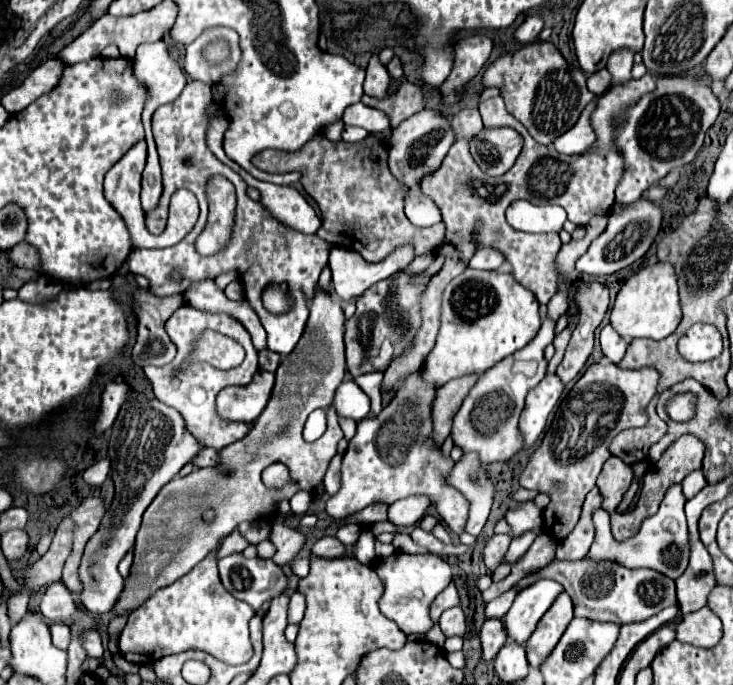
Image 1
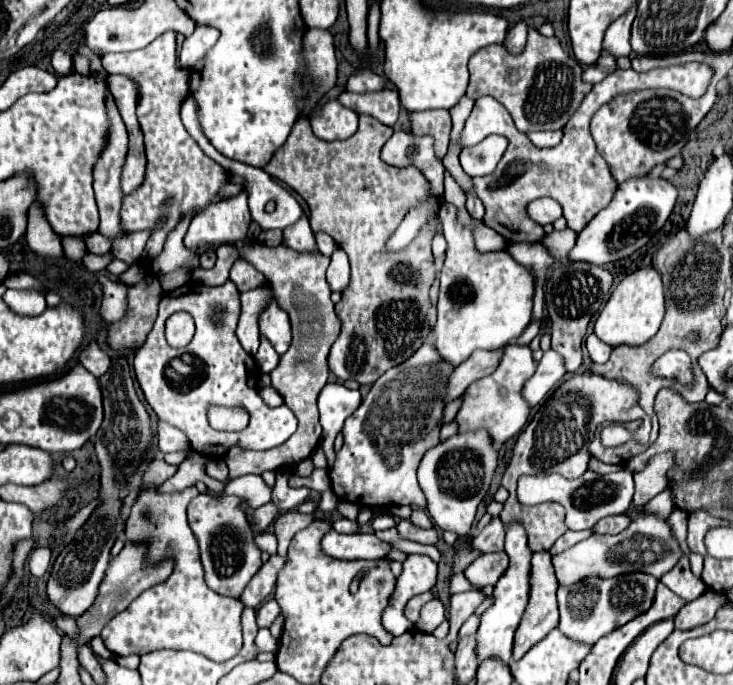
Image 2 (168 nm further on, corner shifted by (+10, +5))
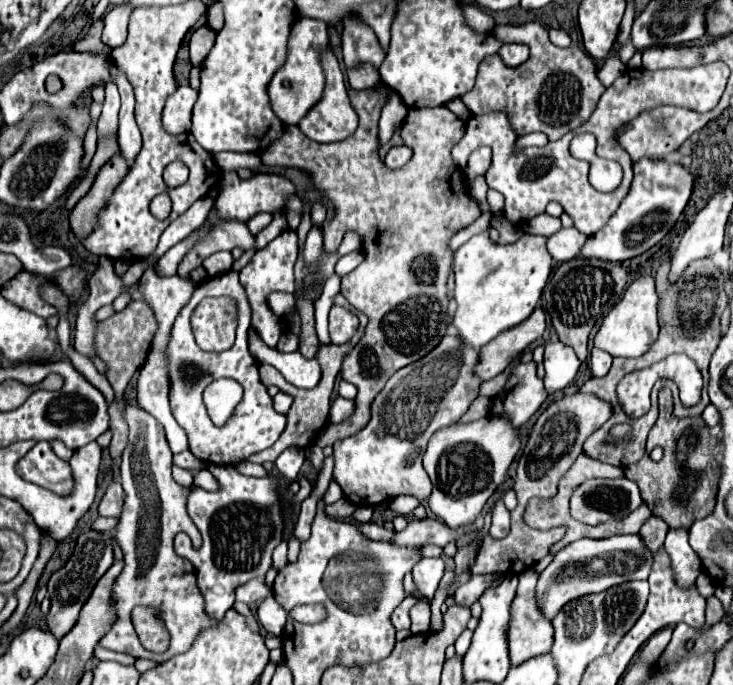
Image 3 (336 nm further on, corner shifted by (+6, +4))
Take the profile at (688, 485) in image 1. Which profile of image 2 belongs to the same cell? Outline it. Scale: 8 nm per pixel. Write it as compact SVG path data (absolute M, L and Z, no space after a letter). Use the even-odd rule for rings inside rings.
M665 489L661 491L657 497L653 497L645 507L643 511L645 513L655 513L659 517L669 517L669 513L673 511L673 495L671 495L671 489Z

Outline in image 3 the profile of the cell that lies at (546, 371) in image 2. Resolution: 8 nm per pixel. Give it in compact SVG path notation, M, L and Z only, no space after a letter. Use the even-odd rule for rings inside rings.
M553 342L545 346L545 390L549 394L563 390L577 374L579 370L579 360L575 356L575 352L561 344L561 342Z

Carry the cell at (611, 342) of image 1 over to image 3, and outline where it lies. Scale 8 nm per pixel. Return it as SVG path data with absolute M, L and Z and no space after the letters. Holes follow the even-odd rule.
M593 348L591 350L591 370L593 370L593 376L605 376L611 368L611 354L599 350L599 348Z

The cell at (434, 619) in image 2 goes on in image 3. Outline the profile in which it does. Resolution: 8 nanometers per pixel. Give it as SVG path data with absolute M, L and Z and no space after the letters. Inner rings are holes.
M421 600L419 604L413 606L413 612L411 612L411 632L413 634L429 632L429 618L431 618L429 602Z

